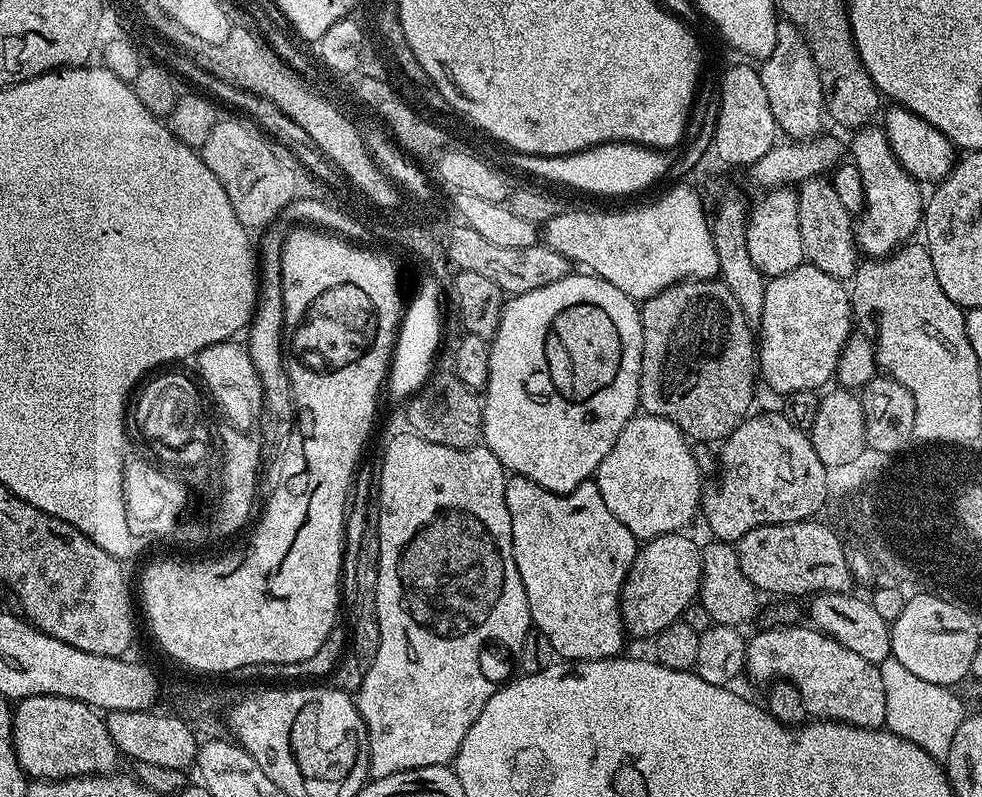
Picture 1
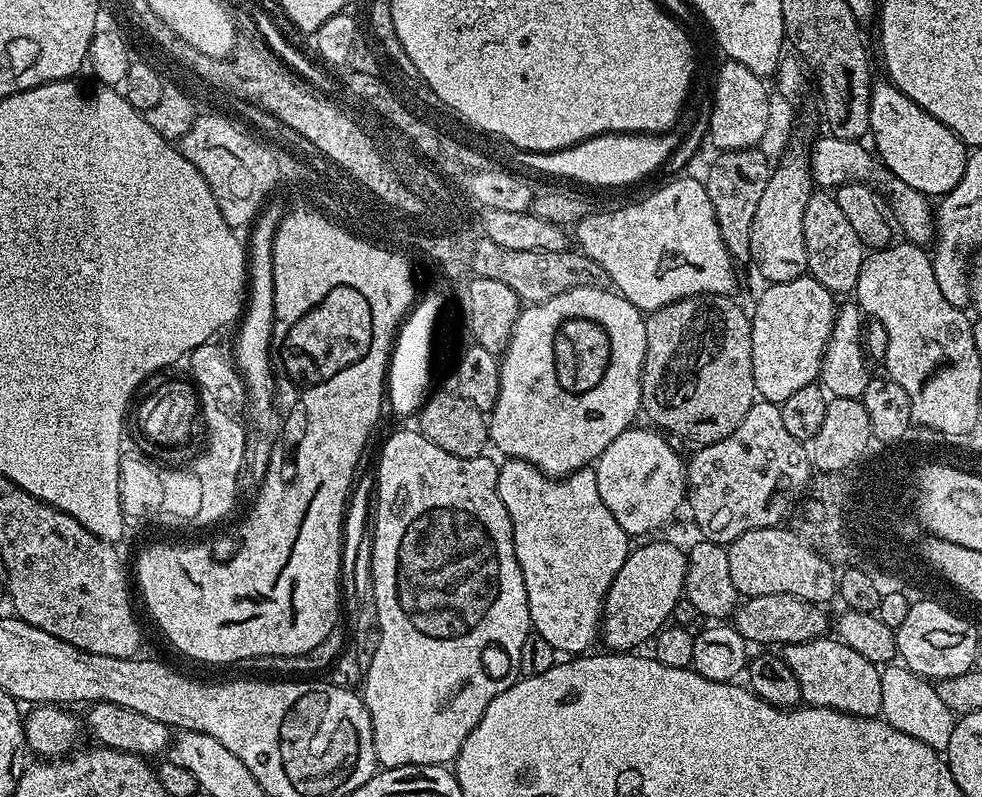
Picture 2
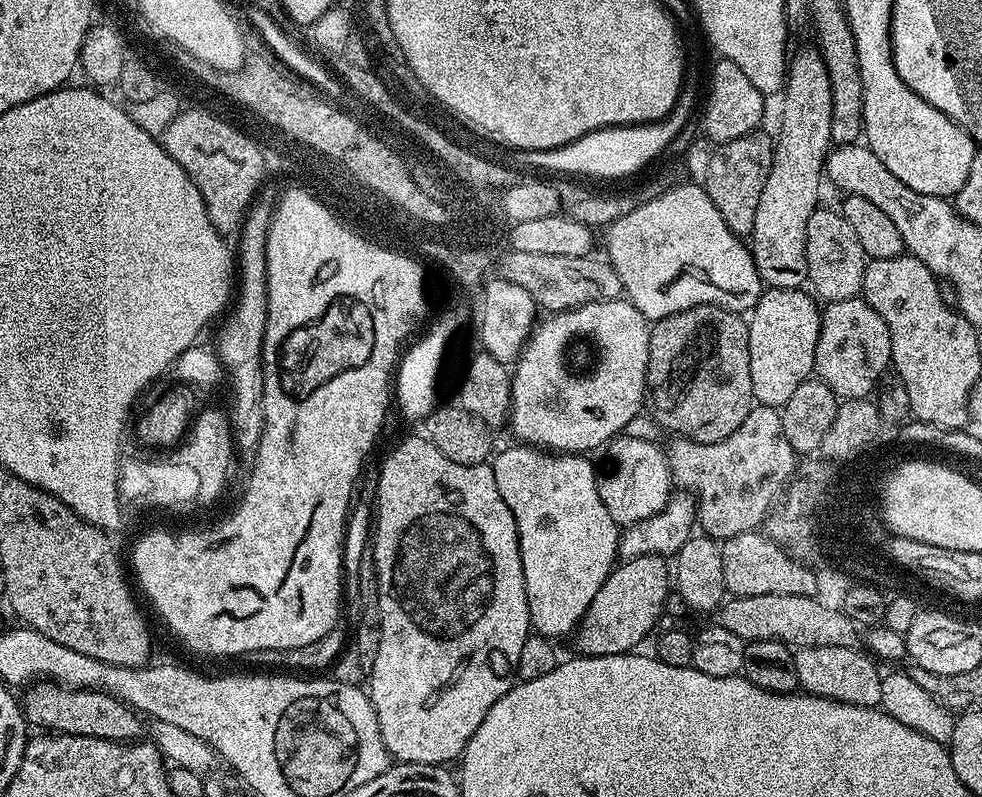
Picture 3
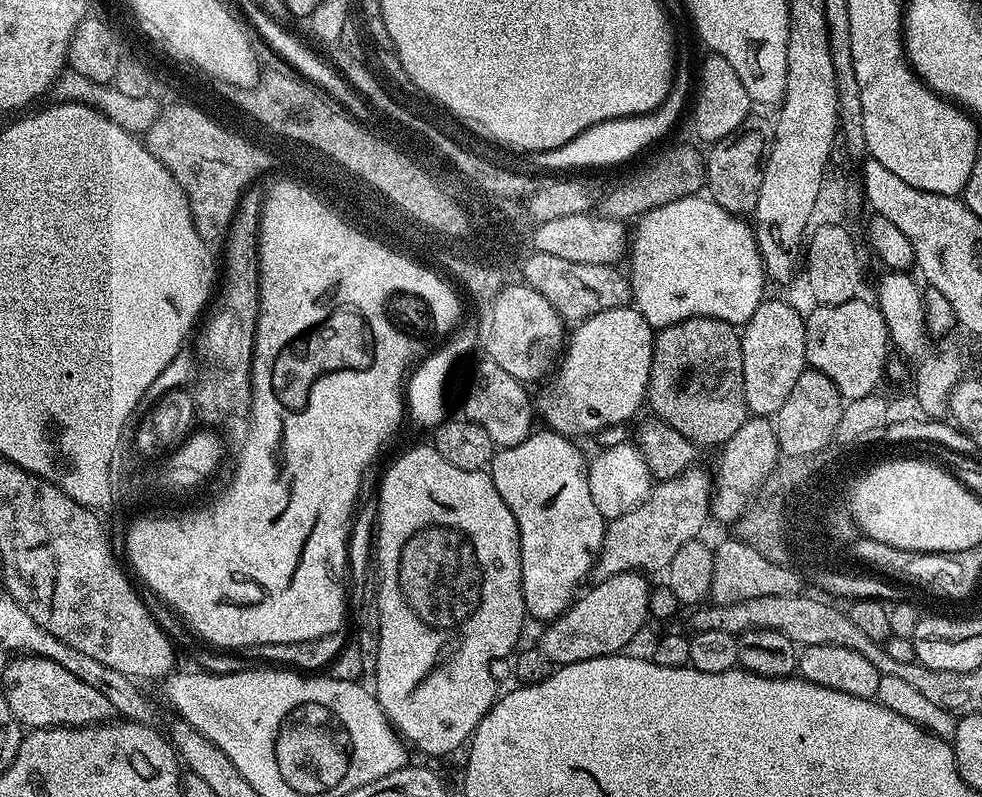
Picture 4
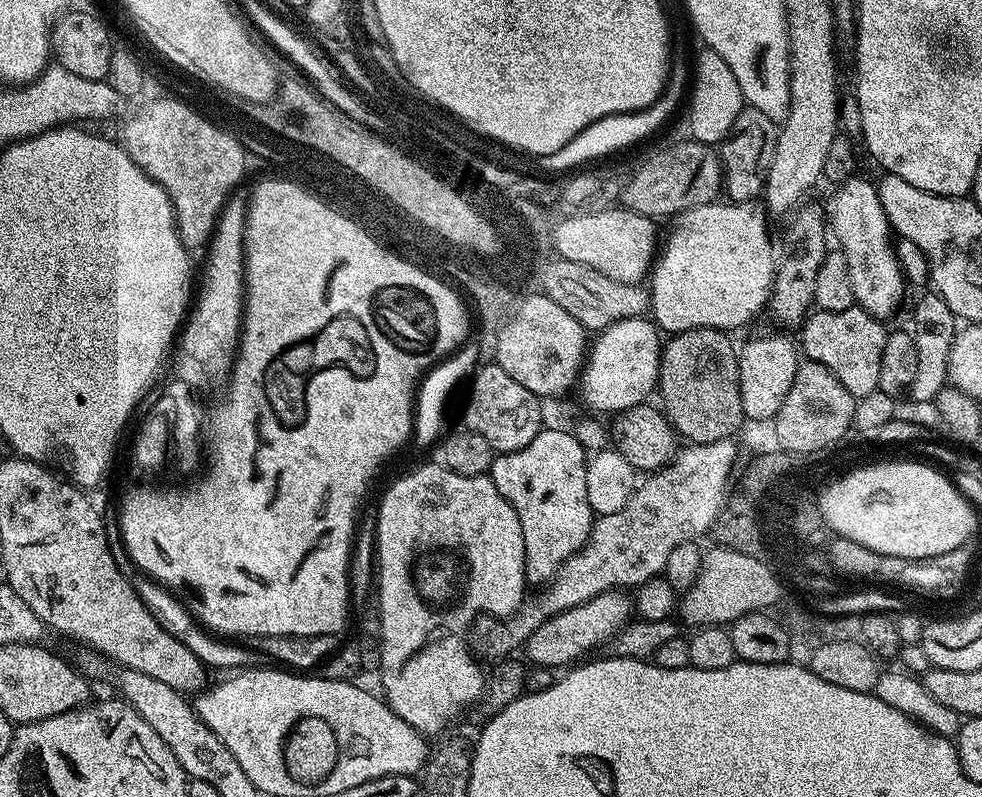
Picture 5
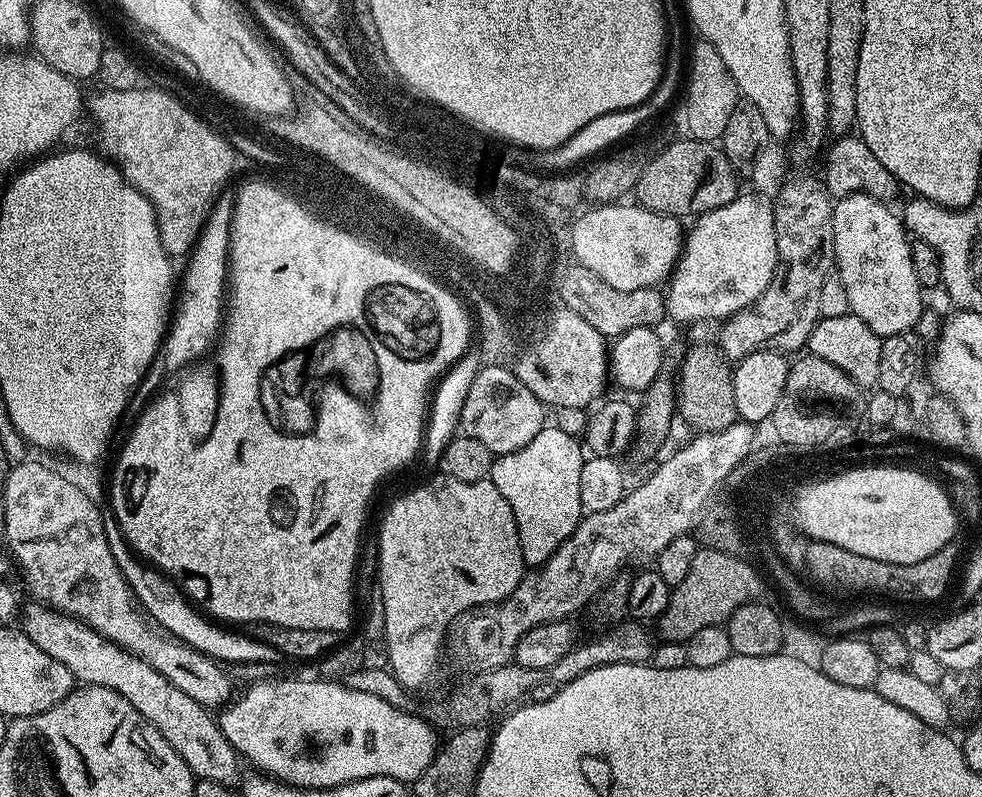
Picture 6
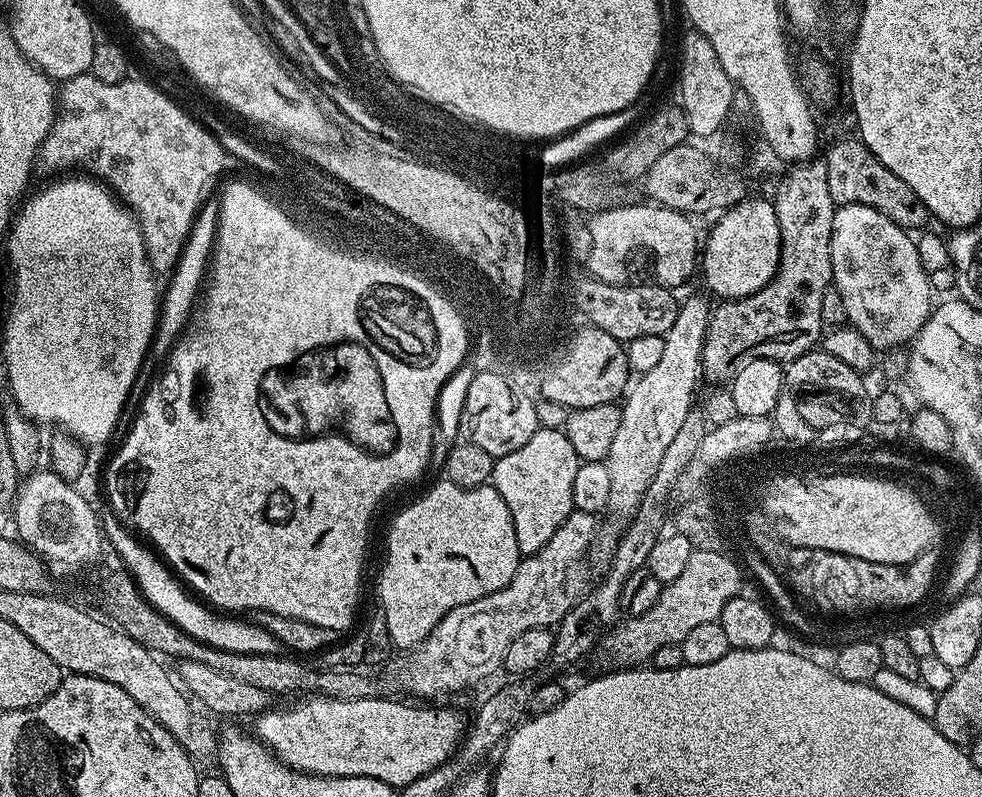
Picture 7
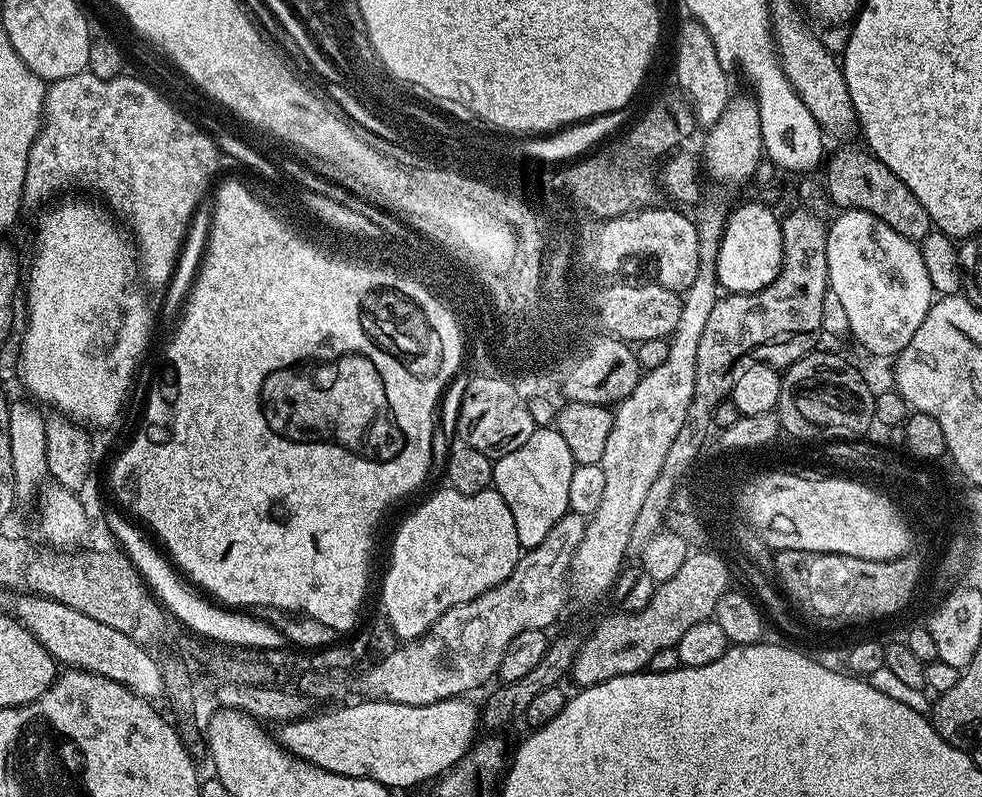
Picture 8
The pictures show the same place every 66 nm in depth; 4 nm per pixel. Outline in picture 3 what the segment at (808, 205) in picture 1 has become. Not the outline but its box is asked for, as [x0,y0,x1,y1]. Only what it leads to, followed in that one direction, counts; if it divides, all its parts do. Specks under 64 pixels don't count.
[806,207,866,302]

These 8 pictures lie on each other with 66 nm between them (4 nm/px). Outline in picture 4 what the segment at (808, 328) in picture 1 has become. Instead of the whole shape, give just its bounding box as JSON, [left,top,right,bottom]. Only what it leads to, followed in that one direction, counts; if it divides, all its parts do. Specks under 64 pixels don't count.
[742,300,807,418]

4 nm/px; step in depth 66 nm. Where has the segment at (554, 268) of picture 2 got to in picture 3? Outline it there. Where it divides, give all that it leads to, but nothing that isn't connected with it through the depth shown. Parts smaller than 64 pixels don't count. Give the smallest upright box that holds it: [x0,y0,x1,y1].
[499,250,624,314]

